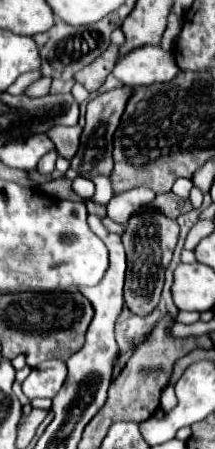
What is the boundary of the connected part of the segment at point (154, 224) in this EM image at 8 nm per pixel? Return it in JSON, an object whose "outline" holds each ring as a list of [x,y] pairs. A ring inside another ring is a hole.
{"outline":[[[157,211],[131,217],[131,221],[123,233],[123,245],[127,251],[125,305],[131,309],[131,313],[145,315],[159,303],[159,295],[161,295],[161,289],[165,283],[165,269],[171,263],[173,249],[177,245],[177,237],[179,237],[177,221],[165,217]]]}

